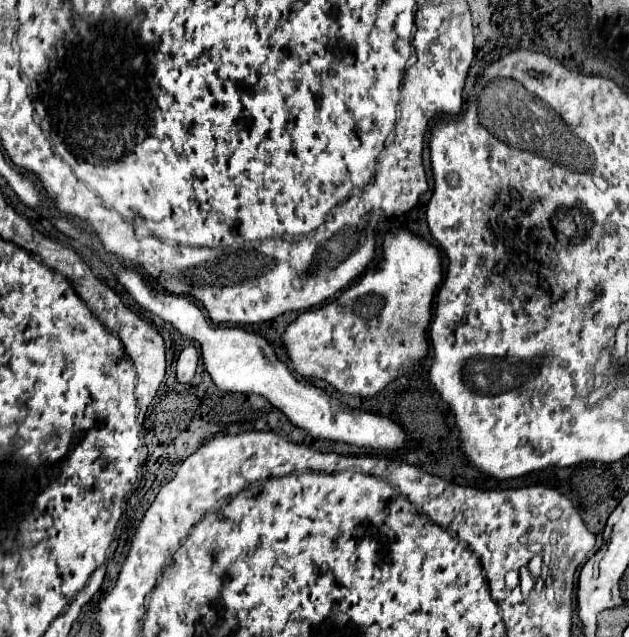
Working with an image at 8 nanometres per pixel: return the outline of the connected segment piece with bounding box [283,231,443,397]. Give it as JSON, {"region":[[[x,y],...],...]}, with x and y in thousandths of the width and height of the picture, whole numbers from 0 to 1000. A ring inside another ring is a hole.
{"region":[[[628,363],[609,375],[609,407],[593,422],[577,429],[552,457],[539,460],[523,476],[479,491],[450,523],[456,554],[482,592],[514,595],[529,611],[571,623],[593,623],[618,598],[634,592],[634,579],[669,567],[679,554],[679,510],[685,501],[685,476],[695,447],[701,444],[701,407],[688,385],[650,363]]]}

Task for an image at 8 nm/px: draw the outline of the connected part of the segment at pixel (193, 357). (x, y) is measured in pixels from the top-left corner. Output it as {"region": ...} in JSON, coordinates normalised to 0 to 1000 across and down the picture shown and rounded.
{"region":[[[300,542],[288,551],[285,564],[281,564],[281,595],[288,601],[297,601],[310,592],[310,582],[313,582],[313,564],[316,564],[316,551],[313,545]]]}

